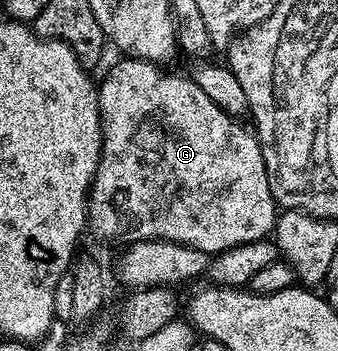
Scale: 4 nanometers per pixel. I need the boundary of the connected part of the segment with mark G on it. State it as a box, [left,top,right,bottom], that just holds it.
[87,58,279,254]

